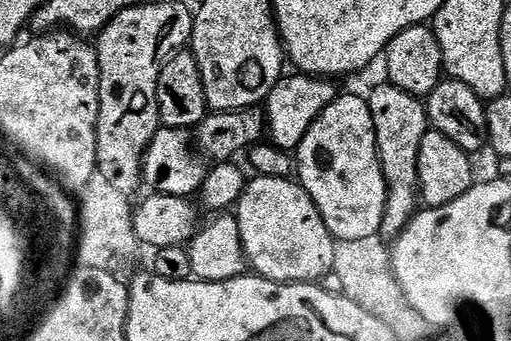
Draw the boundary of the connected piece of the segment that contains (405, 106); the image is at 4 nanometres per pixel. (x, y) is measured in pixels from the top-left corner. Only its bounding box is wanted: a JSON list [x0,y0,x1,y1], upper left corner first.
[366,81,430,237]

